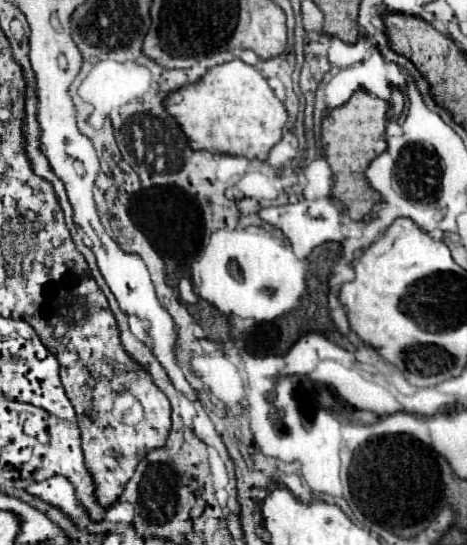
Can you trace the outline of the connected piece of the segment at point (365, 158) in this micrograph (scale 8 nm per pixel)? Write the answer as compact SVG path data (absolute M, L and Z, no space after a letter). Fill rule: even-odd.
M357 89L345 105L331 109L323 119L323 143L327 143L325 157L335 175L333 197L347 207L353 221L363 221L371 213L373 205L381 201L379 193L375 193L367 185L365 169L379 153L387 149L387 141L385 141L387 111L389 111L387 101L373 97L363 89Z

